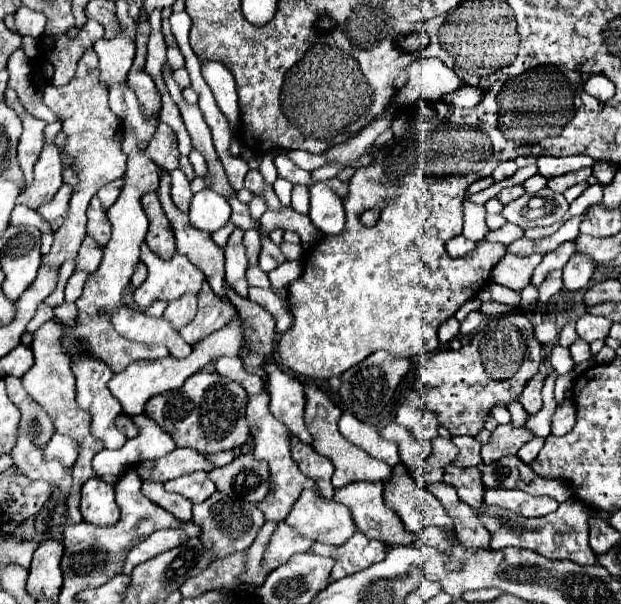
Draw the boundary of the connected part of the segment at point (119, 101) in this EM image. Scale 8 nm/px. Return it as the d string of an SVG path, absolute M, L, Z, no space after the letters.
M127 84L113 86L109 90L109 106L123 120L125 126L131 126L131 130L135 130L135 136L139 138L139 150L145 150L157 128L157 122L143 116L135 92Z

